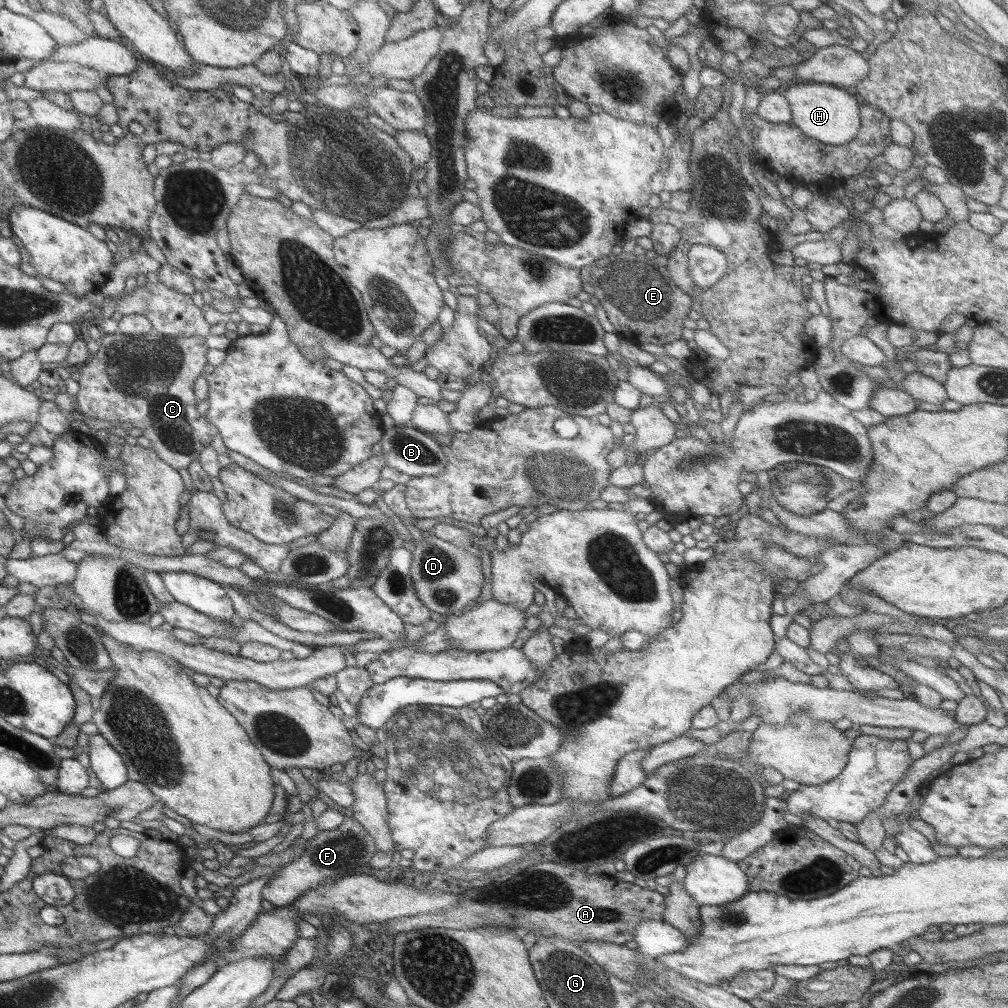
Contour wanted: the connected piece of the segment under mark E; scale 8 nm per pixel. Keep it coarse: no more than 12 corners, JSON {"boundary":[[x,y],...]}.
{"boundary":[[633,252],[581,271],[618,334],[682,338],[689,295]]}

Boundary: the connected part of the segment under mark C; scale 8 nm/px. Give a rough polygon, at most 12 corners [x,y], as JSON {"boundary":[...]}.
{"boundary":[[102,334],[74,397],[188,468],[218,430],[196,409],[201,336]]}

